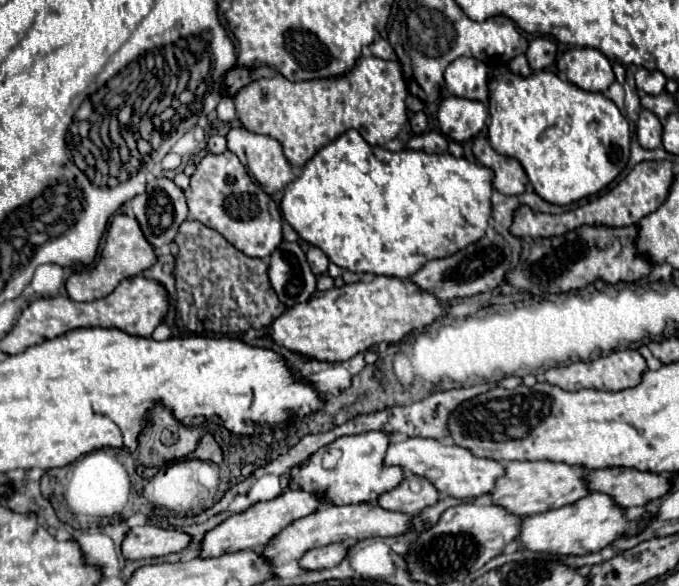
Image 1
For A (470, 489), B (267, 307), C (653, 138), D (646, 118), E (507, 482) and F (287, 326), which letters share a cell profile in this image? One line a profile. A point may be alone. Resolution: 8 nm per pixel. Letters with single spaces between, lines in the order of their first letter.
A
B
C D
E
F

